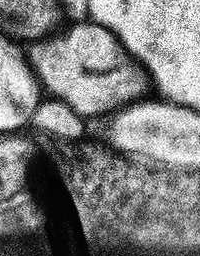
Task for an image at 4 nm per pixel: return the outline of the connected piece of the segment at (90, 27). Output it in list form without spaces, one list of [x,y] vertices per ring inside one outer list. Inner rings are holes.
[[[92,19],[84,20],[67,33],[32,42],[27,49],[29,65],[37,74],[42,90],[50,98],[67,103],[67,107],[81,117],[92,119],[104,113],[113,115],[142,100],[149,87],[151,89],[151,77],[145,66],[122,47],[117,36],[107,31],[107,27]]]

